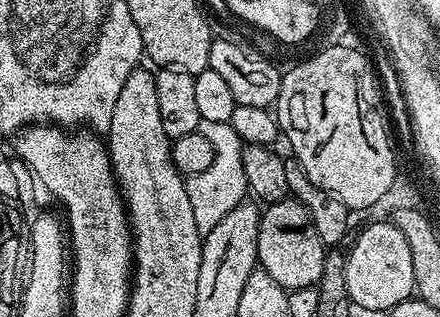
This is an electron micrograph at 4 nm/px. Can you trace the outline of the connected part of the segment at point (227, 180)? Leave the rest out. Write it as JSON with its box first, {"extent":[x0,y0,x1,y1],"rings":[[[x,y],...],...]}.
{"extent":[186,120,247,235],"rings":[[[202,120],[197,128],[197,133],[203,134],[212,144],[212,164],[204,168],[204,172],[196,172],[186,178],[186,191],[188,201],[192,203],[192,216],[196,220],[196,228],[206,235],[232,212],[247,197],[246,177],[244,176],[244,160],[242,147],[244,143],[240,136],[230,126],[229,122],[216,123],[215,121]]]}

